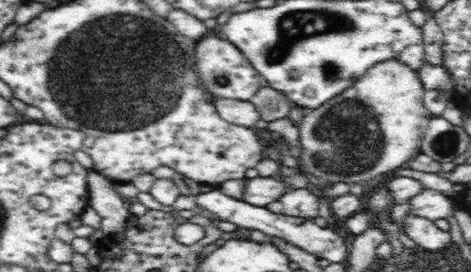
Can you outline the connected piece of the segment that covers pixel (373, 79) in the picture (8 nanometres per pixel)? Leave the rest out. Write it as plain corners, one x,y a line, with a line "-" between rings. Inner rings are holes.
390,57
388,60
380,61
378,64
371,66
365,73
364,76
359,77
354,86
350,86
348,90
344,90
342,94
338,94
336,98
331,98
328,102
321,104
318,108
309,109
306,111
305,116
302,118
301,124
299,124
299,144
302,148
302,154
300,154
299,164
297,170
301,174
312,174
312,176
319,176
322,182
346,182
346,184
354,184
358,182
368,182
380,174
390,174
405,166
405,163
412,160
418,153
419,142
423,136
424,127
427,121
432,118
431,112
425,107
424,104
424,91
422,81
419,79
418,71
412,69
410,65
404,64
398,57

